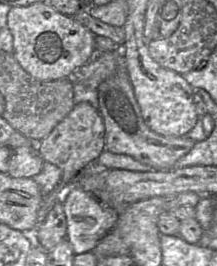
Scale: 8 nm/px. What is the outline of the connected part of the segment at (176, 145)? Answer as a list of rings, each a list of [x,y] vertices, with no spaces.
[[[124,57],[124,67],[117,69],[114,75],[107,78],[97,87],[98,93],[98,111],[103,119],[105,126],[105,150],[116,154],[126,154],[137,161],[150,166],[153,170],[172,169],[175,162],[187,154],[195,145],[195,141],[186,137],[162,136],[153,132],[144,122],[139,105],[135,99],[132,85],[126,70],[126,61]]]

